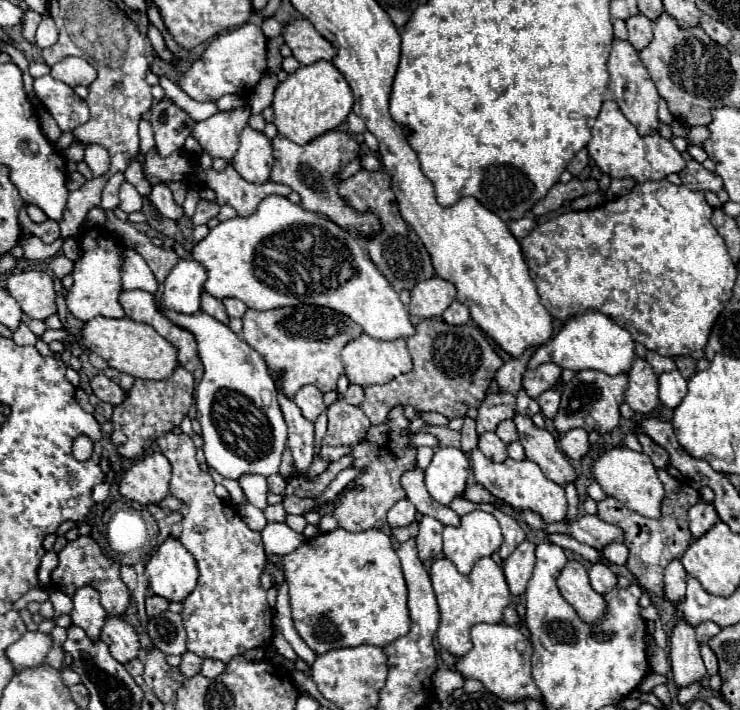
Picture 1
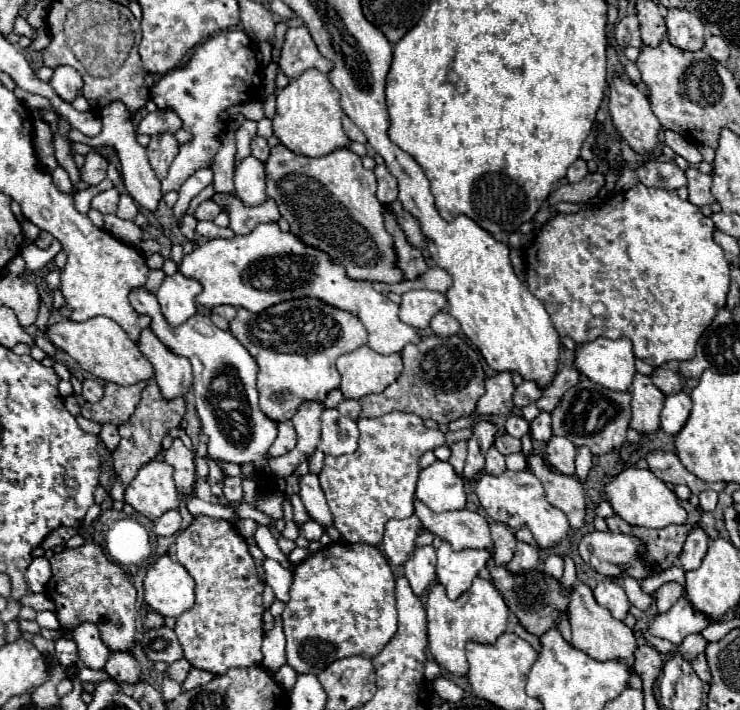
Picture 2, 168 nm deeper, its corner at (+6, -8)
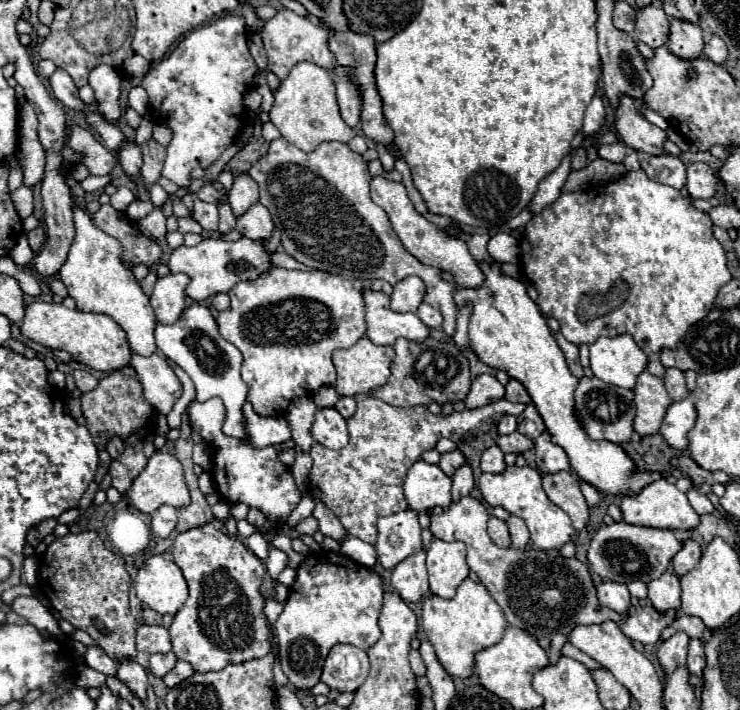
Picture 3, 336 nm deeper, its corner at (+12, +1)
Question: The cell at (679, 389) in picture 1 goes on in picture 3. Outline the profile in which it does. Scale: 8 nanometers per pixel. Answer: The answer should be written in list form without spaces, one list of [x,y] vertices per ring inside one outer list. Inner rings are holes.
[[[690,398],[682,402],[674,402],[662,422],[660,434],[664,440],[676,448],[676,450],[686,450],[688,448],[688,430],[696,424],[696,408]]]

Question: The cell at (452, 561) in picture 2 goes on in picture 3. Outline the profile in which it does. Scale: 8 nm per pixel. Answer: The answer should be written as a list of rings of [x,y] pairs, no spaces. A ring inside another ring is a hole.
[[[434,538],[426,550],[426,566],[430,592],[440,598],[454,598],[456,588],[470,572],[464,542],[444,542]]]

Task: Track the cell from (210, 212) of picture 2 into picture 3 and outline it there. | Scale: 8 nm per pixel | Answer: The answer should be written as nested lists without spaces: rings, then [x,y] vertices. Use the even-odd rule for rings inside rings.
[[[206,182],[200,190],[198,190],[198,198],[204,202],[218,202],[220,192],[214,188],[214,182]]]

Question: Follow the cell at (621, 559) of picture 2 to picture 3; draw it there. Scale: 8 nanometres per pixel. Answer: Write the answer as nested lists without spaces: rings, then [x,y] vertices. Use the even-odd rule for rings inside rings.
[[[614,522],[610,526],[602,526],[594,538],[590,540],[588,548],[588,564],[602,576],[602,580],[610,582],[622,582],[628,584],[632,580],[652,582],[660,578],[666,570],[674,554],[680,550],[684,542],[678,540],[670,530],[656,530],[656,528],[644,528],[634,526],[628,522]]]

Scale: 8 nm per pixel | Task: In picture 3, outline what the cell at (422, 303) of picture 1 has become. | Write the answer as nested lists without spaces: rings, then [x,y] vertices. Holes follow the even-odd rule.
[[[408,276],[394,286],[394,292],[390,294],[390,308],[394,312],[416,312],[424,294],[424,282],[416,276]]]

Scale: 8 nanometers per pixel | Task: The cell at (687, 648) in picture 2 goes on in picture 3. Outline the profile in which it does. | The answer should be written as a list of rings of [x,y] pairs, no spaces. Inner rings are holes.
[[[676,632],[672,638],[664,640],[658,646],[658,662],[666,674],[672,674],[676,668],[686,666],[686,652],[688,652],[688,636],[684,632]]]

